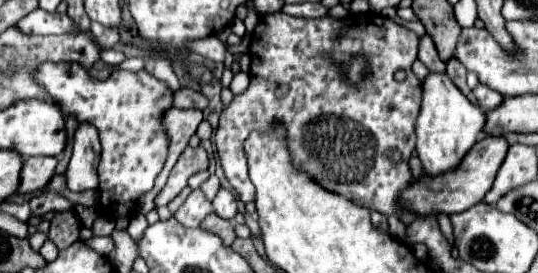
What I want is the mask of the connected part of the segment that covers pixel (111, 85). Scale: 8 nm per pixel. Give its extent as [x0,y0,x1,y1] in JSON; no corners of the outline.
[37,63,171,229]

